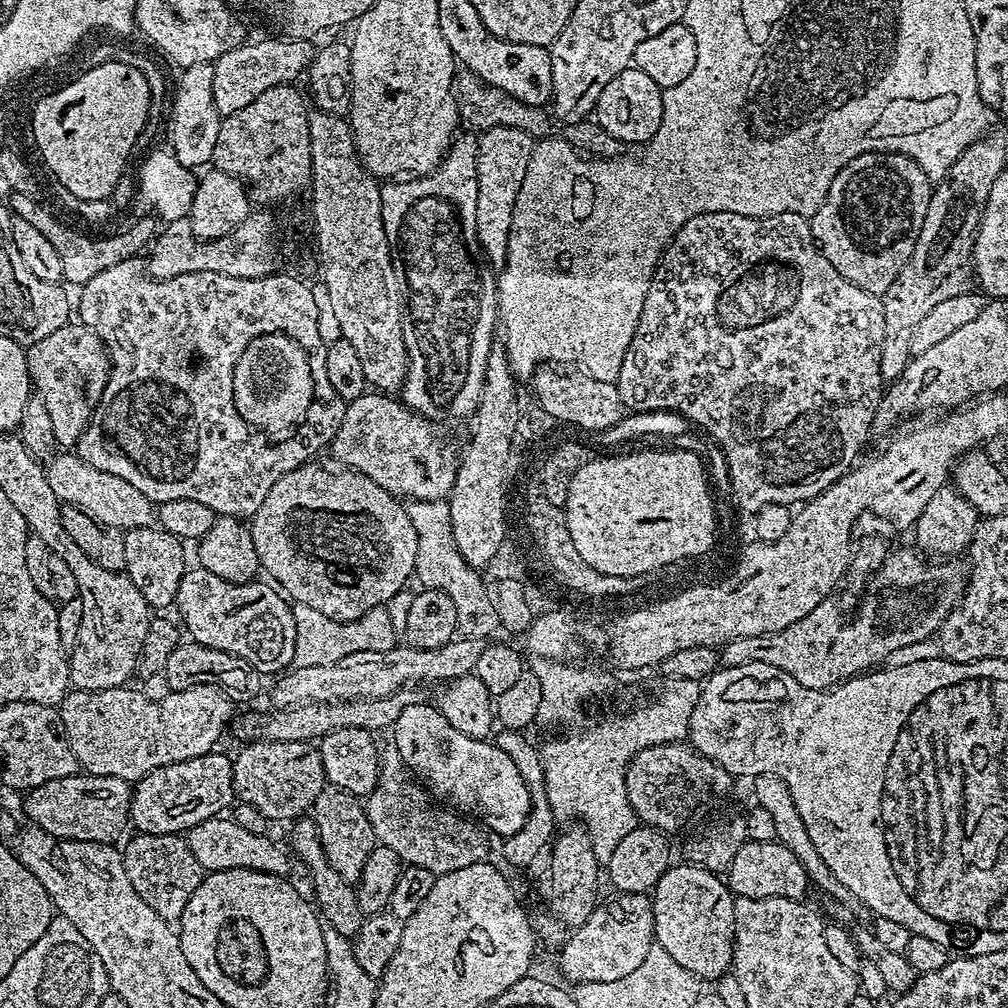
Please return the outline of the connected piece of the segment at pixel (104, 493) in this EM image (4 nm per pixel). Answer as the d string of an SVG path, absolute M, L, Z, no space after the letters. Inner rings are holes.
M53 455L47 461L46 475L50 482L50 490L54 490L61 505L80 508L106 526L118 526L127 530L150 528L157 523L157 509L152 500L146 498L146 494L142 494L142 490L130 486L130 482L122 482L122 478L114 474L106 474L106 470L90 466L90 462L82 462L82 458L78 455Z

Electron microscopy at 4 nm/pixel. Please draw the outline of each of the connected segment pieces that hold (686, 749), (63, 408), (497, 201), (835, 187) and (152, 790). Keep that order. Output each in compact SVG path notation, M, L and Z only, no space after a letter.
M682 742L659 744L636 752L628 764L624 781L627 786L628 801L637 819L643 825L656 828L665 834L673 834L672 832L676 831L698 806L710 798L724 795L734 784L734 778L728 771L722 770L712 760Z
M69 322L42 338L42 342L31 345L27 358L31 383L46 402L57 445L64 450L75 449L112 373L112 361L108 359L104 343L86 325Z
M495 128L479 133L476 145L476 165L478 166L478 210L476 211L476 237L480 243L480 252L485 256L491 267L496 270L503 269L510 242L510 226L514 218L514 206L518 198L518 190L522 190L522 178L526 178L526 166L532 157L534 140L522 130L513 128Z
M863 152L861 156L851 160L838 173L830 186L830 190L826 194L824 205L810 217L812 236L816 239L816 244L820 247L821 254L827 258L830 266L834 266L834 270L838 270L838 274L842 274L842 278L846 278L846 282L854 282L854 286L858 286L875 296L883 297L884 292L890 290L890 286L898 278L898 274L904 268L907 268L909 262L912 260L916 243L922 234L922 222L926 222L926 206L930 206L933 187L933 181L928 179L928 176L922 170L922 166L918 166L918 162L914 162L906 154L902 154L901 152Z
M213 750L198 758L190 758L186 762L159 768L135 781L130 802L131 827L133 829L136 827L135 831L140 834L184 834L202 822L219 817L223 813L220 811L224 807L227 809L236 795L232 761L231 755L223 756L220 750Z

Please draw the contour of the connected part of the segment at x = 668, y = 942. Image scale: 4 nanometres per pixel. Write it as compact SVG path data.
M687 862L673 863L662 878L658 878L650 899L655 943L666 950L678 966L690 970L690 974L704 982L715 982L731 969L735 899L715 871Z

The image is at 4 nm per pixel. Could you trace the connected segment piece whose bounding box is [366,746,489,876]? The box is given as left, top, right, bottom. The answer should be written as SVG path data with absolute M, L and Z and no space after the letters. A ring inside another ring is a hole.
M396 747L384 748L379 753L379 758L380 777L377 778L376 788L366 797L368 817L379 844L390 846L390 850L394 850L394 854L398 854L398 858L405 865L422 866L426 870L435 872L437 876L446 874L450 870L462 870L462 866L482 864L489 859L487 840L489 837L475 819L469 818L451 807L448 809L443 808L440 804L432 804L433 797L426 791L425 785L408 771L407 766L402 762L402 754Z

